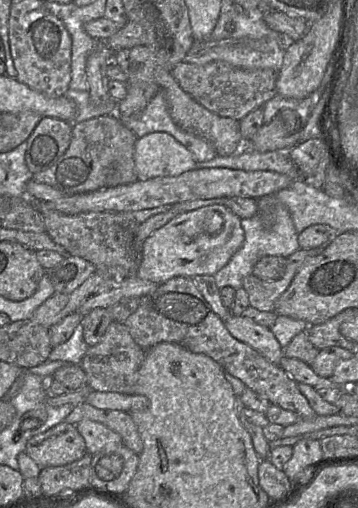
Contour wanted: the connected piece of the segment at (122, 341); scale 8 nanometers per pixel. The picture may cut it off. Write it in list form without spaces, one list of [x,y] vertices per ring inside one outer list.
[[[114,321],[102,340],[97,345],[89,347],[81,367],[87,375],[87,385],[92,391],[135,395],[145,356],[146,351],[136,343],[126,325]]]

